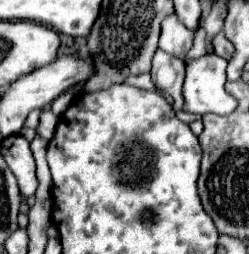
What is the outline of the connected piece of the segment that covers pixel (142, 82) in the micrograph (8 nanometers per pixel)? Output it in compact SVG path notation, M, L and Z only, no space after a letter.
M150 74L132 76L132 78L128 78L124 84L132 84L132 86L136 86L136 88L144 88L144 90L156 90L156 86L152 84L152 78L150 78Z

